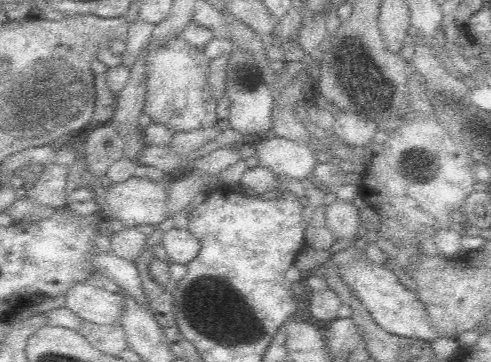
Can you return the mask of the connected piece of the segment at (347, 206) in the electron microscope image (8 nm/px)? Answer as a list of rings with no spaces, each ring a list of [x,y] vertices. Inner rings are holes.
[[[335,201],[327,205],[325,213],[325,226],[332,232],[334,239],[356,239],[356,233],[361,227],[360,212],[353,205],[353,201]]]

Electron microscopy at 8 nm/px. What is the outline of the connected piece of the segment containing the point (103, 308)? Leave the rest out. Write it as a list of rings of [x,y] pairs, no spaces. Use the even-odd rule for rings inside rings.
[[[89,282],[76,283],[65,295],[66,307],[82,320],[109,325],[121,319],[127,297],[107,292]]]

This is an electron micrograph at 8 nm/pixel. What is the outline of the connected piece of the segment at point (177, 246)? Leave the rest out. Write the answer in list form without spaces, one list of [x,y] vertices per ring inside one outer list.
[[[172,228],[164,232],[160,240],[161,255],[167,255],[176,264],[187,265],[197,254],[200,242],[188,228]]]

